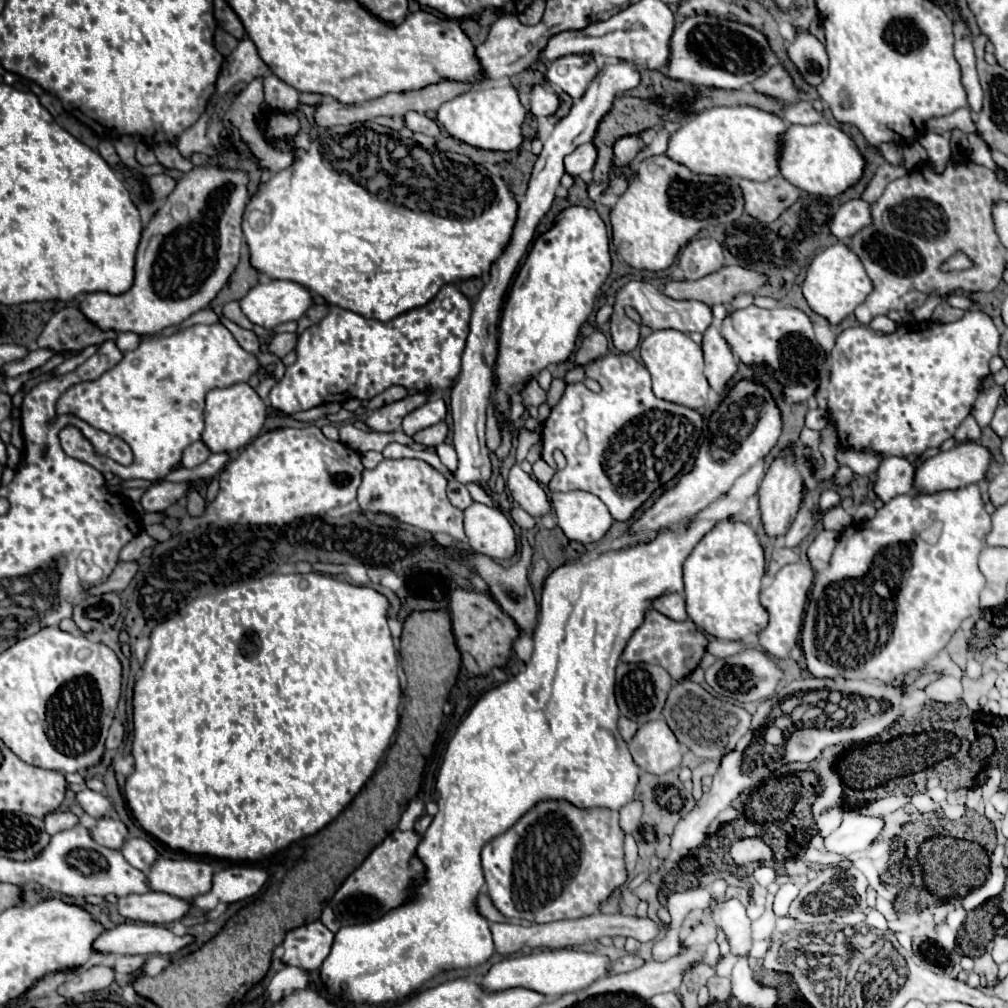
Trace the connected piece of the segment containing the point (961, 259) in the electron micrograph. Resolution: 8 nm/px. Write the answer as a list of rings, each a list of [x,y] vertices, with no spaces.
[[[962,253],[950,257],[950,259],[942,265],[944,271],[952,271],[952,269],[968,269],[968,267],[972,267],[972,263],[970,263],[970,259],[968,259],[966,255],[962,255]]]

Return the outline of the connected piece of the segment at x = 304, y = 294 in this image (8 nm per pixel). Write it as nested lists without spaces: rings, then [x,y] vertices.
[[[294,281],[258,283],[240,301],[244,315],[264,329],[274,329],[286,321],[298,321],[312,305],[310,289],[294,285]]]

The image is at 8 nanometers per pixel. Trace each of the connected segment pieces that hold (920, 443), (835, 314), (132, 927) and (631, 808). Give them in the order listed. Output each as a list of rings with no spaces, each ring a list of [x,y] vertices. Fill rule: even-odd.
[[[976,309],[966,311],[964,317],[954,321],[954,323],[934,323],[934,321],[904,323],[904,325],[898,325],[898,329],[894,333],[888,333],[888,335],[878,335],[866,325],[856,325],[856,327],[844,329],[838,335],[836,345],[832,349],[832,377],[830,377],[830,383],[828,383],[828,405],[830,405],[828,413],[830,413],[832,423],[838,429],[840,445],[844,445],[846,449],[854,449],[854,451],[860,451],[860,449],[870,451],[872,449],[872,451],[878,451],[882,457],[888,457],[888,455],[908,457],[908,455],[918,455],[920,451],[926,451],[928,447],[940,447],[946,439],[950,439],[954,435],[956,427],[972,411],[972,405],[974,405],[974,401],[976,401],[976,397],[980,393],[982,379],[990,373],[988,361],[994,355],[998,355],[998,347],[1000,347],[1000,331],[996,329],[990,315],[986,315],[984,311],[976,311]]]
[[[836,243],[826,247],[822,253],[818,253],[808,267],[806,281],[802,285],[802,293],[808,301],[808,305],[822,317],[826,317],[832,325],[840,323],[846,315],[850,315],[866,297],[870,295],[870,277],[866,277],[866,269],[862,261],[858,261],[858,255],[846,245],[846,243]]]
[[[124,923],[102,933],[94,949],[112,955],[172,955],[194,943],[192,935],[174,935],[168,927],[152,923]]]
[[[634,799],[634,801],[626,803],[620,809],[620,827],[626,833],[634,833],[640,827],[640,815],[642,815],[642,801]]]

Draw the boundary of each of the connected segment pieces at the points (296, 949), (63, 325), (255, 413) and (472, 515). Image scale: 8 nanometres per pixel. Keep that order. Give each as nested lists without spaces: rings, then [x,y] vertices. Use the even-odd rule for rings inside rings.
[[[314,921],[286,935],[282,961],[286,965],[316,971],[330,955],[330,945],[334,945],[334,933],[322,921]]]
[[[66,307],[58,311],[48,325],[44,327],[42,335],[38,337],[38,347],[50,349],[66,349],[66,351],[82,351],[88,345],[102,343],[104,339],[114,339],[114,331],[100,331],[96,325],[84,319],[78,307]]]
[[[238,383],[226,389],[212,389],[206,395],[206,409],[204,409],[206,427],[202,433],[202,441],[212,453],[220,451],[236,451],[248,445],[264,427],[266,421],[266,403],[256,395],[256,391],[248,383]]]
[[[472,503],[464,511],[464,529],[470,547],[492,559],[512,559],[518,549],[518,535],[512,521],[500,509]]]

